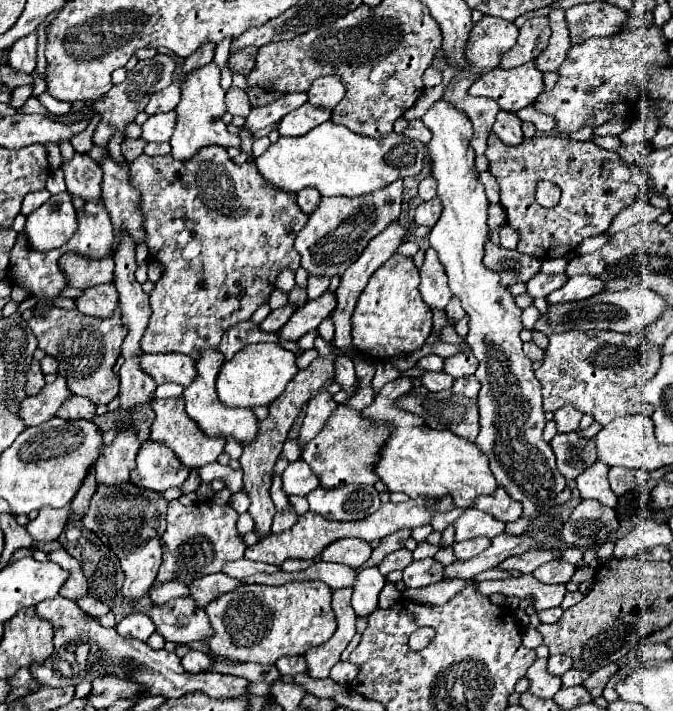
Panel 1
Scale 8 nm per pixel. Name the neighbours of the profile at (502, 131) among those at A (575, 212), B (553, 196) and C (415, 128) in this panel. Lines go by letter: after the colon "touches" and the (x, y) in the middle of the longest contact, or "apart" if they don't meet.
A: touches (503, 141)
B: apart
C: apart

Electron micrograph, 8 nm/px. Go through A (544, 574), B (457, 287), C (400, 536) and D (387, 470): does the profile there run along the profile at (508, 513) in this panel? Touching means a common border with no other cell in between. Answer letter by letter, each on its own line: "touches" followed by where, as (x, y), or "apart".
A: apart
B: touches (512, 498)
C: apart
D: touches (484, 494)

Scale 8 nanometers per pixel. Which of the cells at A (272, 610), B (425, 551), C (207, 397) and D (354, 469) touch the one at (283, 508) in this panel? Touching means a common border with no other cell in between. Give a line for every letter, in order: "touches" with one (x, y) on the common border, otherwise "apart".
A: apart
B: apart
C: apart
D: apart

